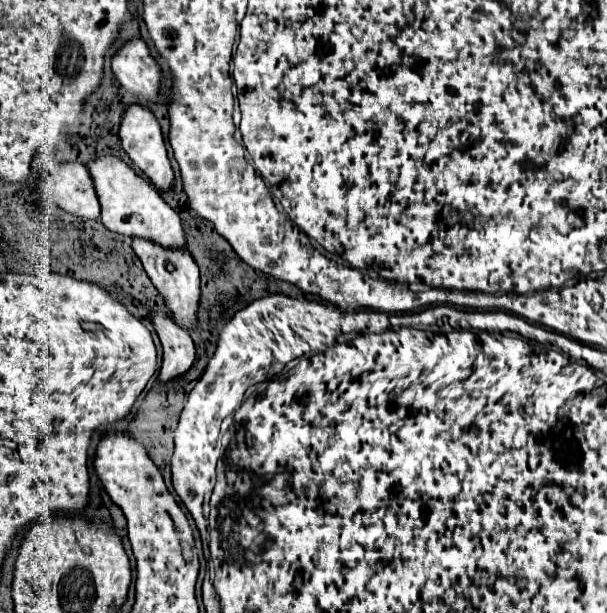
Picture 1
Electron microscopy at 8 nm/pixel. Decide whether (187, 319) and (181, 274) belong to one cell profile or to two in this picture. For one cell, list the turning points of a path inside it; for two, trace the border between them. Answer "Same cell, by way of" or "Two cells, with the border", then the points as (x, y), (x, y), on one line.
Same cell, by way of (184, 297)

